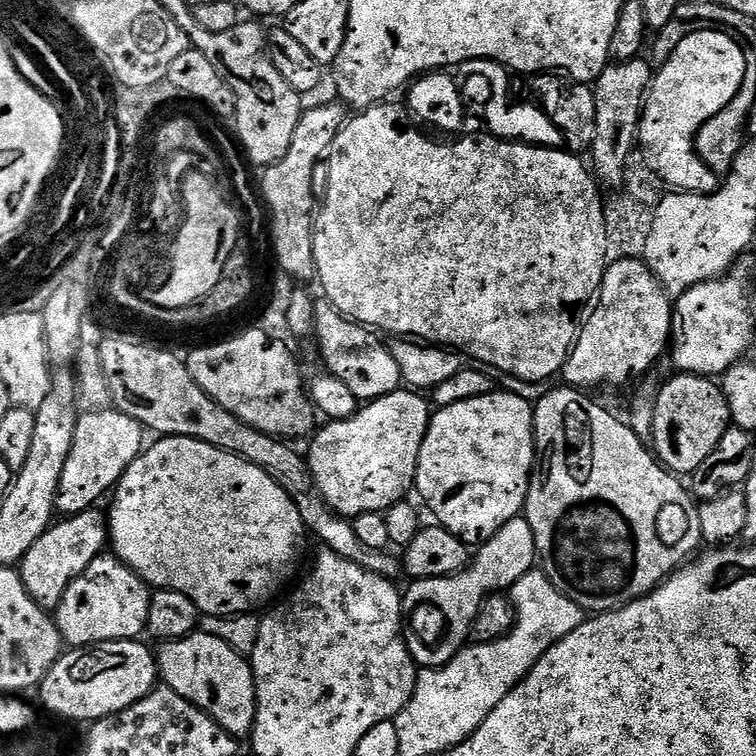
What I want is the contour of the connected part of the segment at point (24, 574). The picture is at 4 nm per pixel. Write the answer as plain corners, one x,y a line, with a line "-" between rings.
89,510
79,512
77,516
69,516
53,523
51,528
47,528
26,550
26,554
20,559
18,571
30,598
38,602
38,606
45,610
55,610
60,604
60,600
66,594
70,582
78,578
105,551
109,543
108,521
103,511

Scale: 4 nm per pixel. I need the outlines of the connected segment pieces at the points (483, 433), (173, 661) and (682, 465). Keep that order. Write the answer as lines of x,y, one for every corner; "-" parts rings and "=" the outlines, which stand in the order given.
494,390
485,396
478,398
470,398
466,402
454,402
454,406
446,406
445,408
433,411
432,420
428,424
426,430
426,438
422,442
422,450
418,454
418,466
416,467
416,483
415,491
420,491
420,496
424,499
423,507
436,515
435,523
439,527
445,528
450,534
454,534
462,543
469,546
479,546
485,544
490,538
494,538
494,534
498,534
498,530
502,530
502,526
506,526
506,522
510,522
515,516
521,515
524,511
524,503
528,497
528,487
532,481
532,470
536,466
536,418
534,408
531,403
527,404
520,396
515,396
512,392
500,392
=
199,630
181,640
167,641
161,648
164,649
158,652
158,668
167,687
214,718
214,722
231,736
251,737
256,721
256,683
245,653
236,652
222,642
222,638
214,638
=
672,374
660,388
652,414
651,447
661,464
673,474
691,474
710,458
714,446
718,446
722,434
732,424
730,406
724,397
724,389
715,379
706,376

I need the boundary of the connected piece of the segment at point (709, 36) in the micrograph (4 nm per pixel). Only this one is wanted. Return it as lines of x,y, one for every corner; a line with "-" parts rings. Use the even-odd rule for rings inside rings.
727,31
696,32
679,42
669,60
653,75
652,87
648,89
648,99
640,116
638,148
648,159
647,167
661,181
664,179
669,189
675,190
678,186
678,156
672,152
680,152
680,124
698,124
700,131
704,123
730,104
745,77
745,53
741,41

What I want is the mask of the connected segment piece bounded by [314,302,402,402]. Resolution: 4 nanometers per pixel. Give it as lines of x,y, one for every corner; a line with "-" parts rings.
327,302
316,304
315,336
317,342
320,343
320,356
324,359
323,367
331,372
332,375
342,378
342,382
346,382
349,393
355,399
357,396
360,402
377,400
386,394
397,391
401,387
400,367
398,366
398,362
394,362
394,354
392,353
391,347
387,343
383,344
379,340
381,337
371,327
357,324
355,320
349,320
334,305

